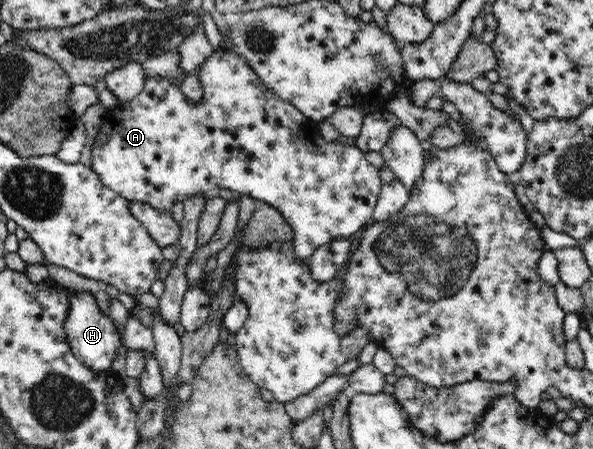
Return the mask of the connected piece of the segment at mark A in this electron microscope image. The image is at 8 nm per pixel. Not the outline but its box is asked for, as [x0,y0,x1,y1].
[91,51,382,263]

